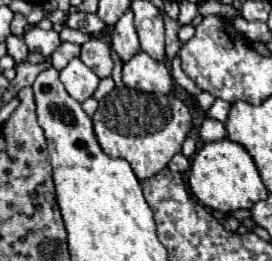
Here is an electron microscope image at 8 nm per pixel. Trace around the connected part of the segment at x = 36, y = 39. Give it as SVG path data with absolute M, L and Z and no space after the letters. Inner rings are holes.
M38 27L30 29L30 31L24 35L24 41L26 41L26 45L28 45L30 51L38 51L38 53L42 53L44 57L50 57L50 55L54 53L54 49L62 43L60 37L58 37L58 33L56 33L54 29L44 31L44 29L38 29Z

